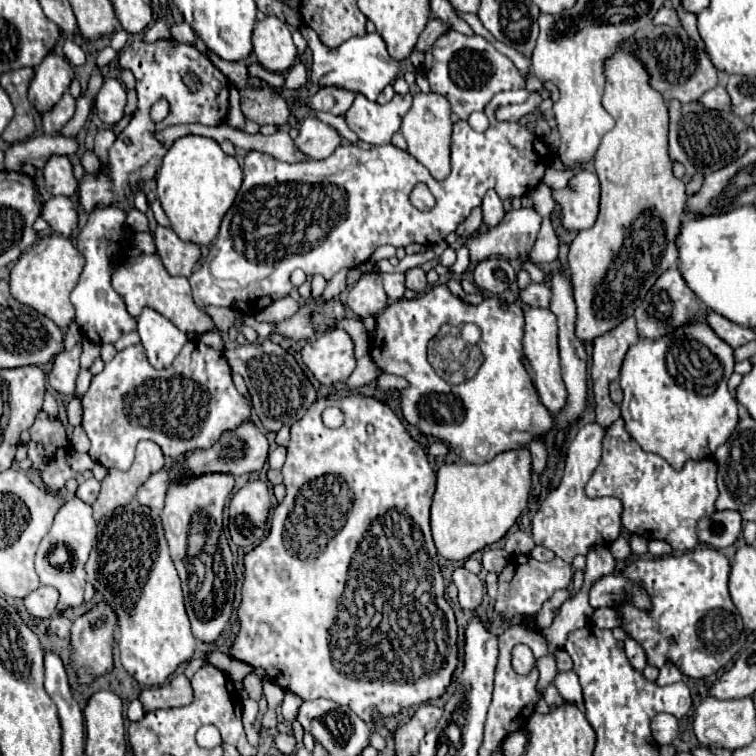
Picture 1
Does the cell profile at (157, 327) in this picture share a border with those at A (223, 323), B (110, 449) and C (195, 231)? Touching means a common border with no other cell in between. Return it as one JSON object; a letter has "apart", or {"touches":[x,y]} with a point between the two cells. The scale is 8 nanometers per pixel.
{"A":"apart","B":{"touches":[154,366]},"C":"apart"}

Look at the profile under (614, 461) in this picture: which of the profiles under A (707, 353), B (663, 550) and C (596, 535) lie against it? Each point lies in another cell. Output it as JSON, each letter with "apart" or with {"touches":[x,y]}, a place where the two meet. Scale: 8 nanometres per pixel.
{"A":{"touches":[655,452]},"B":{"touches":[665,541]},"C":{"touches":[603,496]}}

